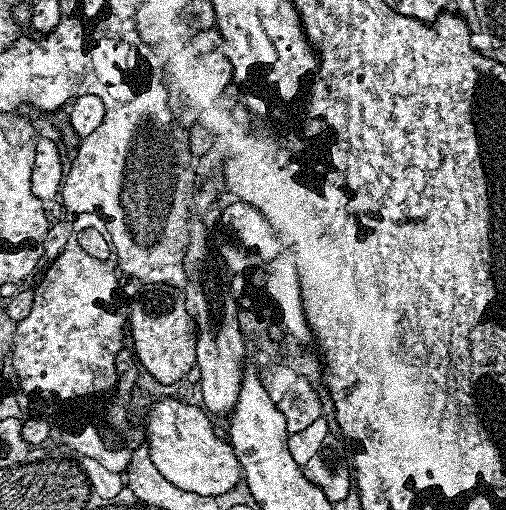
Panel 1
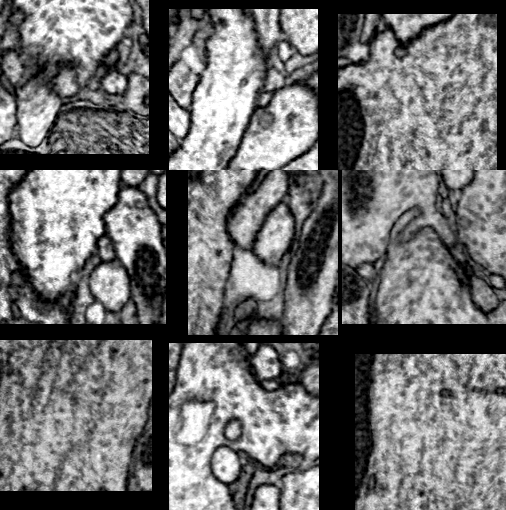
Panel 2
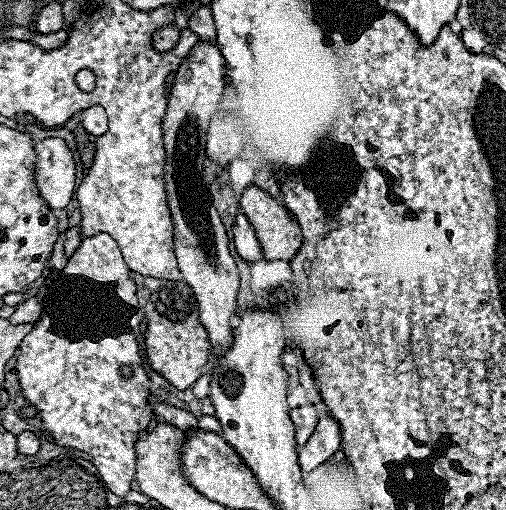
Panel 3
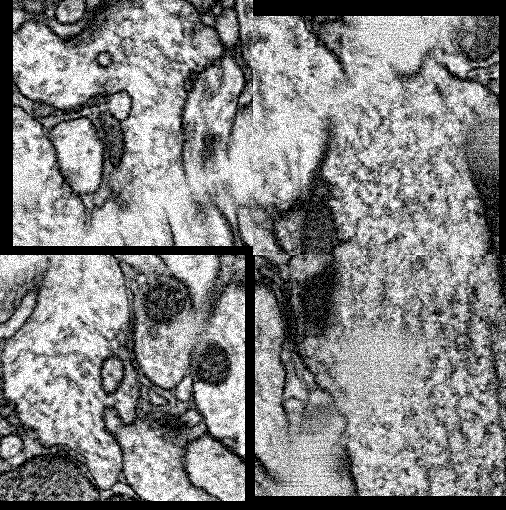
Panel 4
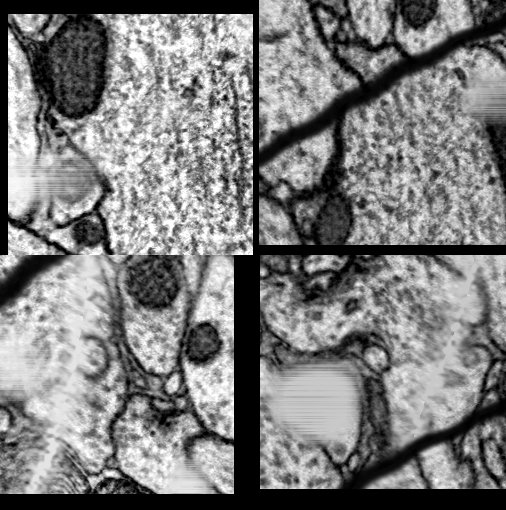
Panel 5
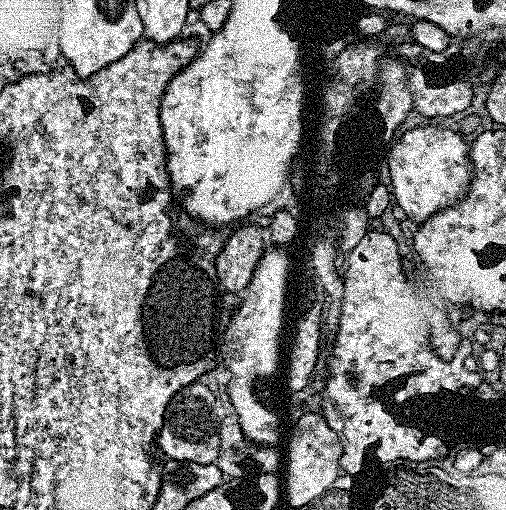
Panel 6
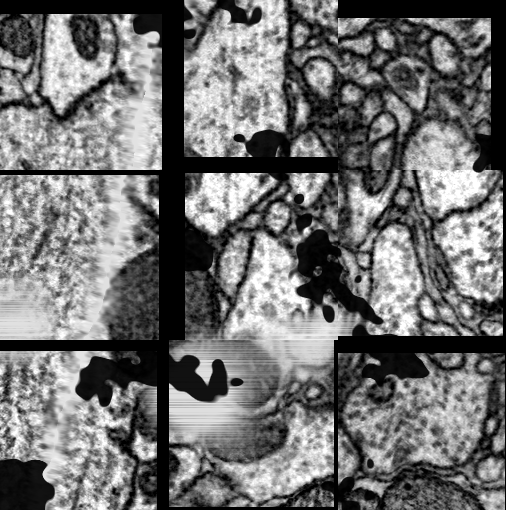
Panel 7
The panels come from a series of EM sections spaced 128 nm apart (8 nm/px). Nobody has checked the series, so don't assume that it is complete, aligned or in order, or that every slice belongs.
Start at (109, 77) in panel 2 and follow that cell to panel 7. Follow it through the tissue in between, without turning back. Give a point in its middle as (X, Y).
(490, 469)

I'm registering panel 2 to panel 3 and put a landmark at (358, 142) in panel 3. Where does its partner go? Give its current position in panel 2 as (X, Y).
(474, 156)

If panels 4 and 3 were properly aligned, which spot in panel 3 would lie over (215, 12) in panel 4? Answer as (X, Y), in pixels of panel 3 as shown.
(195, 26)

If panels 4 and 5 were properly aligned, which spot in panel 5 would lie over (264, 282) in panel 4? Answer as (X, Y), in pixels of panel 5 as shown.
(14, 43)

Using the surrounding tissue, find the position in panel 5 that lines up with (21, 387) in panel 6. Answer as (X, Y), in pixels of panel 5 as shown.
(241, 147)

